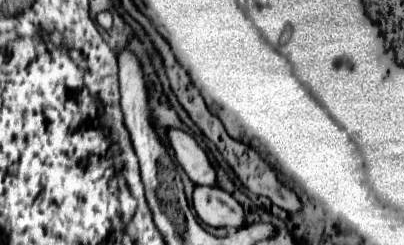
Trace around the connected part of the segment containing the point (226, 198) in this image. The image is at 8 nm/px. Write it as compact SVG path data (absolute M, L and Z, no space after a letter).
M198 187L194 189L194 209L198 217L210 227L242 229L246 225L246 215L242 205L226 191L218 187Z

